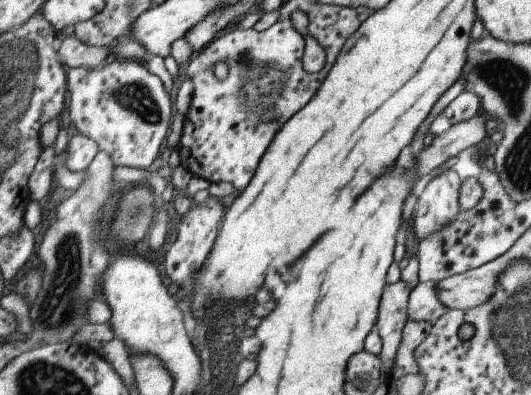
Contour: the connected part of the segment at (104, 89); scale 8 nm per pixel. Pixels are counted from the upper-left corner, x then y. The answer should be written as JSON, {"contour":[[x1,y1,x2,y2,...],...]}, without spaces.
{"contour":[[111,58,104,65,90,69,84,66,69,67,68,90,70,94,69,114,76,129,97,141,101,151,111,155,115,165,142,168,145,170,159,154,161,142,167,134,171,120,171,96,163,88,161,80,137,59]]}

